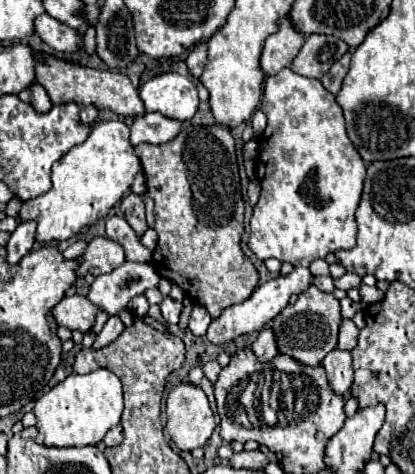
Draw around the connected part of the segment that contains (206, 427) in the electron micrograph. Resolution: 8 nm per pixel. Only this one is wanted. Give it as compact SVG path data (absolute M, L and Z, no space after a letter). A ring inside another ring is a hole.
M175 384L167 396L167 430L181 450L205 446L215 430L213 412L201 386Z

